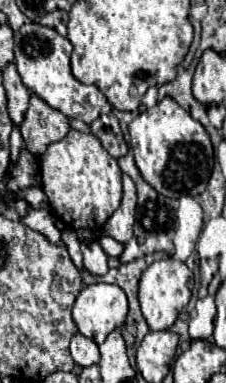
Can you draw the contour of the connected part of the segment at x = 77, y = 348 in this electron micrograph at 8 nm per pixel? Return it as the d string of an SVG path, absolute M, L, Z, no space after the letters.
M79 333L71 339L69 351L71 351L71 357L73 357L75 365L79 365L79 367L89 367L89 365L95 365L99 361L97 343L79 335Z

